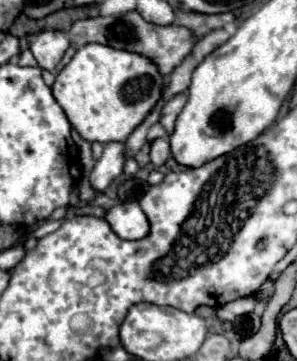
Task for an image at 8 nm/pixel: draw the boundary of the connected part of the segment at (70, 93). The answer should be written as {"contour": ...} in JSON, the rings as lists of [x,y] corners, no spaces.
{"contour":[[[86,44],[78,48],[72,60],[58,72],[52,94],[84,140],[108,144],[124,142],[162,98],[164,88],[166,78],[160,76],[152,60],[104,44]]]}

